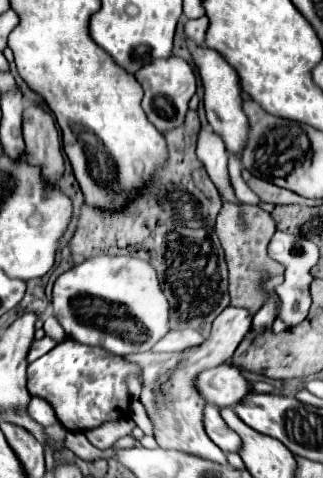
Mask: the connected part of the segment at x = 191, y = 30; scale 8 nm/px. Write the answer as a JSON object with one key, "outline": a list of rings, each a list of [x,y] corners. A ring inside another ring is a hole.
{"outline":[[[203,16],[203,18],[195,18],[195,20],[189,20],[185,24],[185,36],[195,42],[195,44],[203,44],[205,42],[205,32],[209,28],[209,18]]]}

